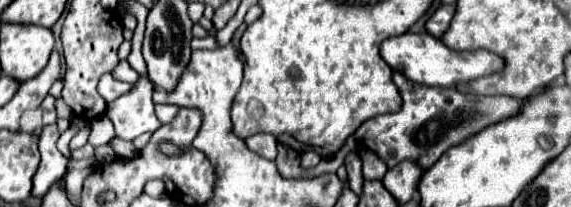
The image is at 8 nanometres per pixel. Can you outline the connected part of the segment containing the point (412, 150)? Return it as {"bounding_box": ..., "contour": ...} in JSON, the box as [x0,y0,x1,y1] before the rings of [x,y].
{"bounding_box":[354,71,522,169],"contour":[[[394,71],[394,79],[404,99],[402,109],[396,113],[376,115],[354,133],[358,143],[378,153],[388,167],[394,167],[404,159],[414,159],[420,163],[420,167],[428,169],[440,159],[440,155],[446,149],[464,143],[466,139],[474,137],[476,133],[480,133],[490,125],[496,125],[504,119],[518,115],[522,109],[520,101],[510,95],[472,95],[472,93],[464,95],[458,93],[456,89],[414,85],[400,71]]]}

